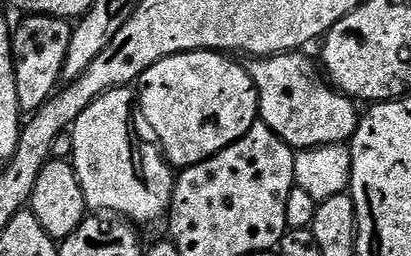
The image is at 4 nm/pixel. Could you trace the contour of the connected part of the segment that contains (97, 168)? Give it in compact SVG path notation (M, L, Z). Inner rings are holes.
M123 87L120 89L107 89L106 93L100 99L96 99L90 106L81 113L76 119L76 123L72 127L74 134L74 155L72 164L76 175L80 179L80 187L86 196L86 208L90 211L101 211L106 215L117 215L119 218L125 219L131 223L139 223L138 221L154 221L157 217L165 218L170 208L170 195L174 188L175 178L169 177L166 173L149 173L146 170L146 165L142 162L142 149L138 146L138 141L134 138L134 129L130 124L136 121L136 93L133 88Z

